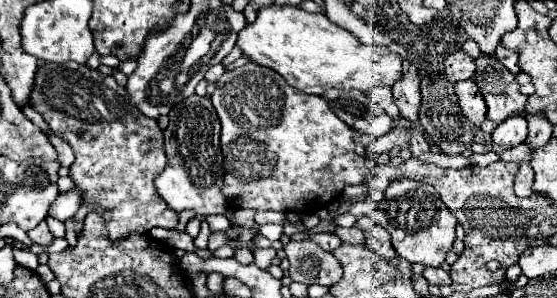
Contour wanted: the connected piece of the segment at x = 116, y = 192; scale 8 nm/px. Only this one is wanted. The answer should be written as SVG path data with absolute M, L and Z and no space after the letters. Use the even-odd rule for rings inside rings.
M46 63L36 71L32 105L50 125L52 133L70 143L76 155L76 161L70 167L70 177L82 191L82 205L96 205L92 211L104 219L110 241L120 241L130 233L142 235L154 227L174 229L178 225L176 213L168 207L168 203L158 195L154 187L154 177L158 177L158 173L166 167L162 131L154 119L142 117L142 113L138 113L138 109L126 101L126 89L120 87L114 77L102 75L100 71L78 63Z

